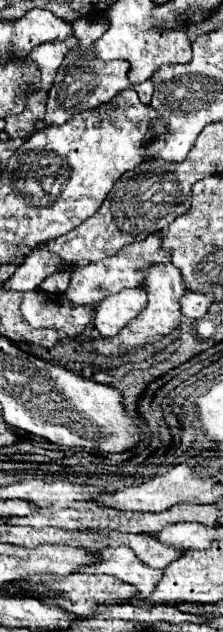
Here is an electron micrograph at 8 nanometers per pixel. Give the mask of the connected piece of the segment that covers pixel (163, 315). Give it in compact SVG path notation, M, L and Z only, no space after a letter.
M165 264L165 266L151 266L151 270L145 270L147 280L145 280L145 290L149 292L149 306L143 310L143 314L133 320L129 326L125 326L117 336L113 338L89 338L85 344L79 344L79 350L87 350L93 354L103 354L103 356L129 356L131 352L135 352L137 348L145 348L147 344L153 344L157 340L161 340L163 336L167 336L169 332L173 332L183 314L181 314L181 306L179 300L183 298L183 294L187 294L187 286L183 282L183 276L179 272L179 268L175 268L173 264Z

